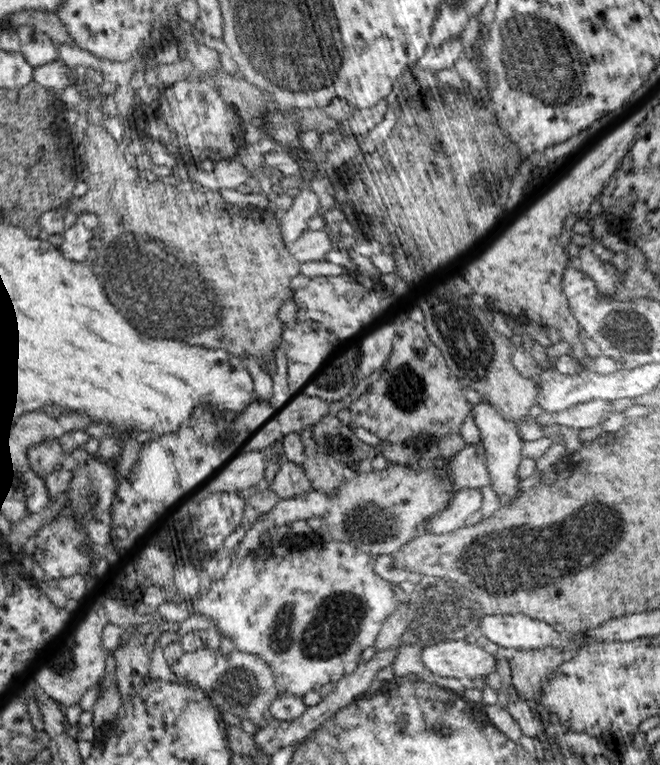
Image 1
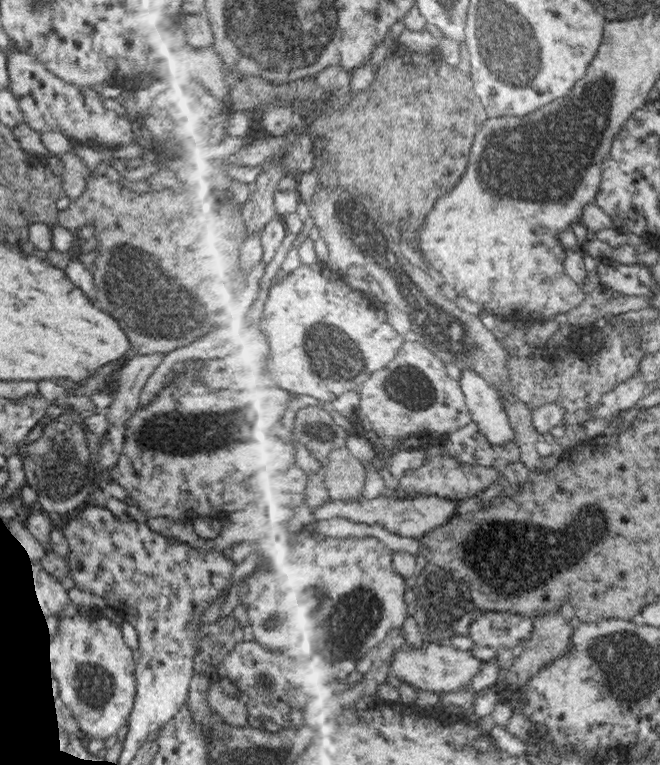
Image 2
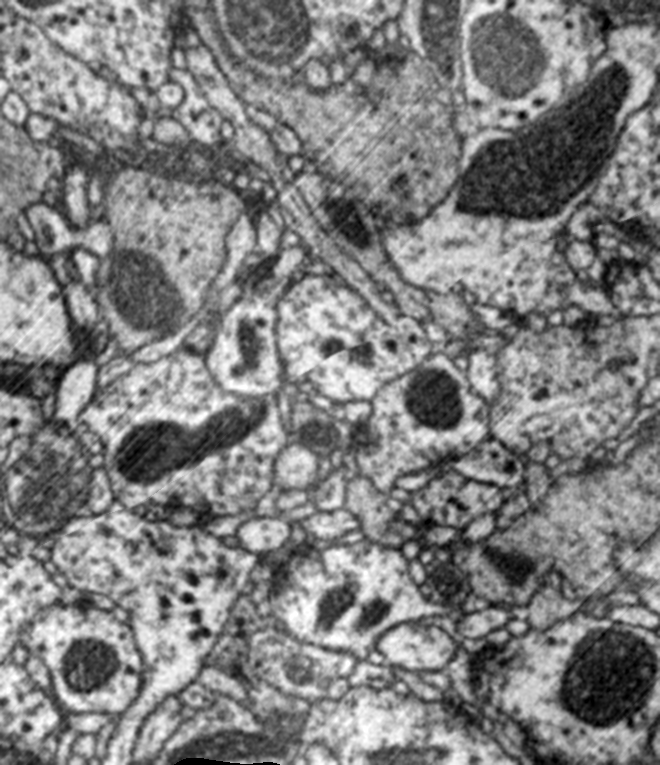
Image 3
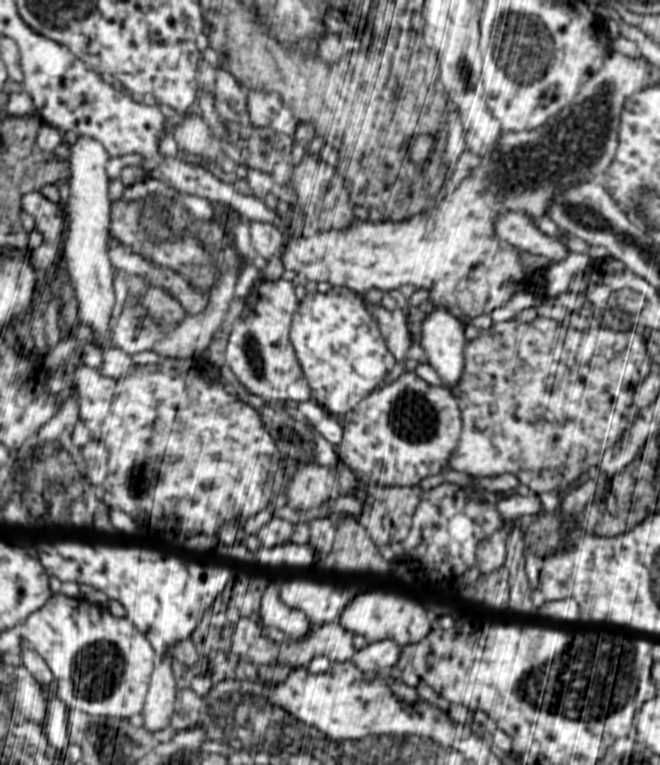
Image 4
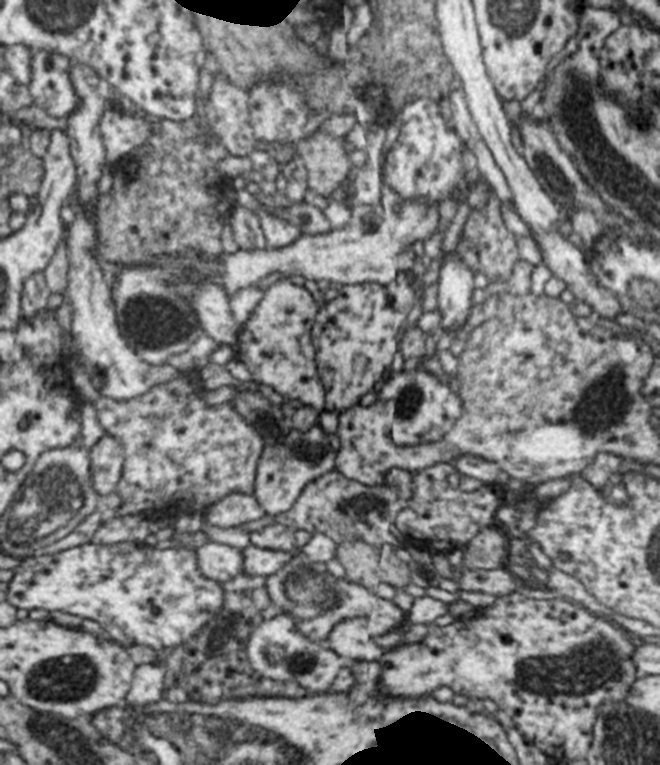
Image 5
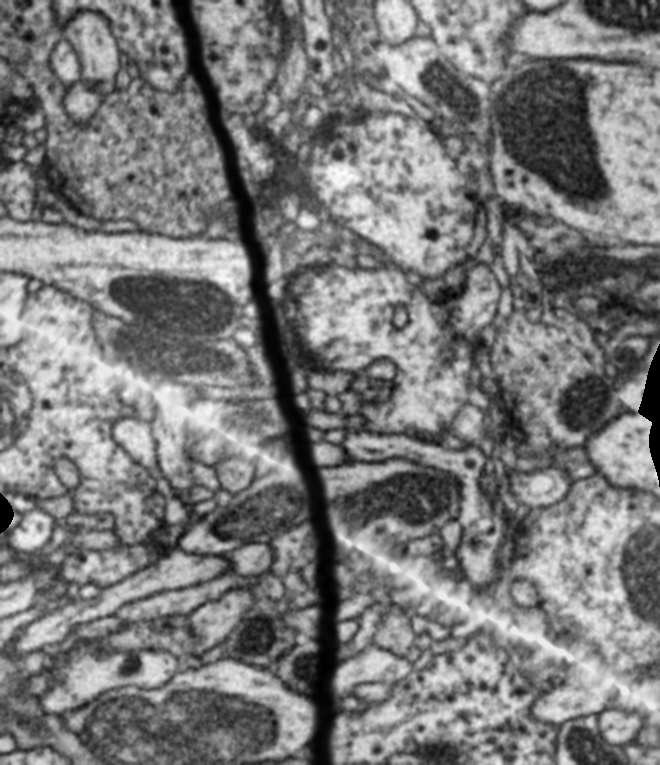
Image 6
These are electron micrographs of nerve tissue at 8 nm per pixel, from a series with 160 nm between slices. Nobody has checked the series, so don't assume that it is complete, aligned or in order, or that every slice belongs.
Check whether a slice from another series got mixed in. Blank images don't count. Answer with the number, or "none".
none

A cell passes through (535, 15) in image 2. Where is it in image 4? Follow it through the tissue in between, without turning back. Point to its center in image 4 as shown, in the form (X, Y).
(539, 48)

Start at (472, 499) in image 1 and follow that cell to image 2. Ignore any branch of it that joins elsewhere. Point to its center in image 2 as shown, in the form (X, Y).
(413, 519)

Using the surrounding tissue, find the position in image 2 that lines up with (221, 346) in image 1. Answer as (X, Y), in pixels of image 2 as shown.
(209, 347)

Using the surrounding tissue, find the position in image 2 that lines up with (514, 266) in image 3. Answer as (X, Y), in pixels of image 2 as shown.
(492, 263)

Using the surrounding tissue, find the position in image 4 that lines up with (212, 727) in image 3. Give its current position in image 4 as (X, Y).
(196, 728)

